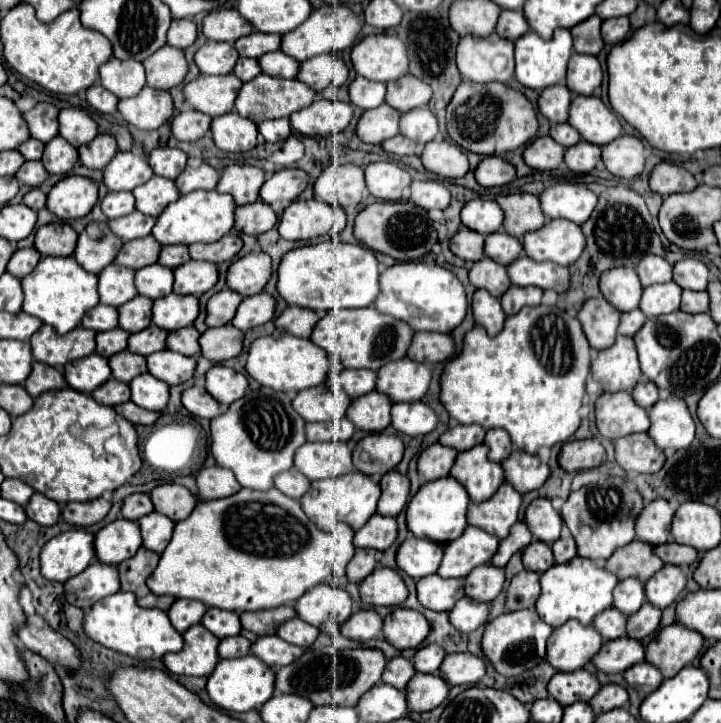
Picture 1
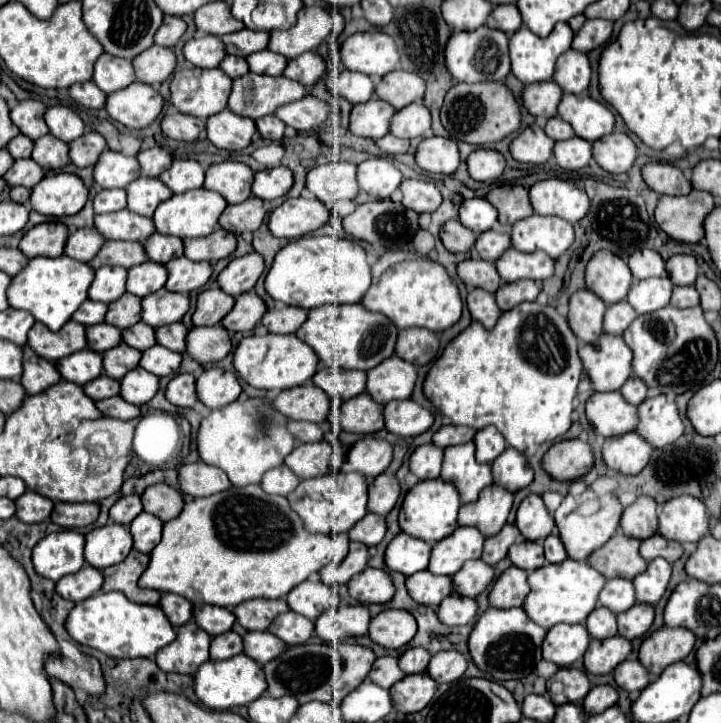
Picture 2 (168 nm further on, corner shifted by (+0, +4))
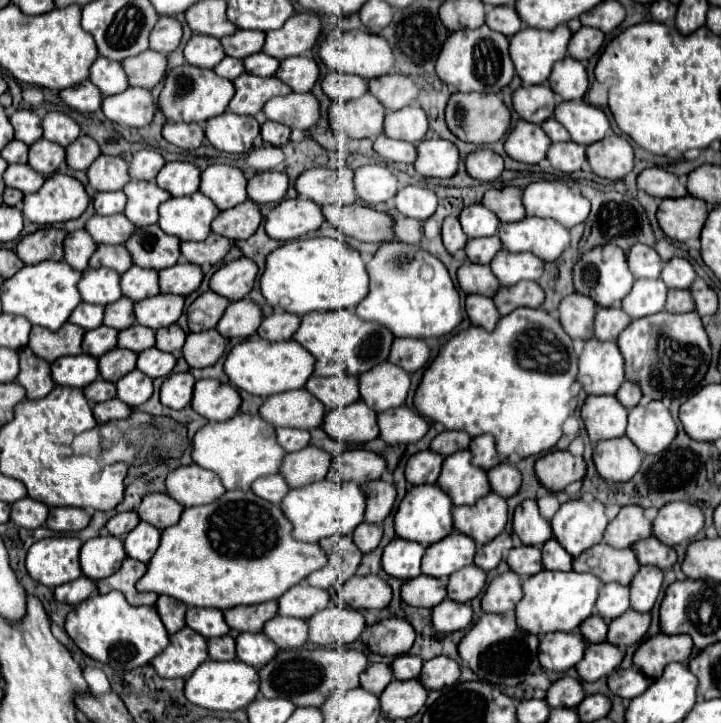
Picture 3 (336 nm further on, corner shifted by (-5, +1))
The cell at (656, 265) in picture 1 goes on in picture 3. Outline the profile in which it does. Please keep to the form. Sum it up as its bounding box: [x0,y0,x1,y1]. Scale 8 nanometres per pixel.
[628,244,662,278]

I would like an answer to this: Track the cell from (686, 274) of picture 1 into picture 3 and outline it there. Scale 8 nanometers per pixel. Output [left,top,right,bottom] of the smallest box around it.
[660,258,696,288]

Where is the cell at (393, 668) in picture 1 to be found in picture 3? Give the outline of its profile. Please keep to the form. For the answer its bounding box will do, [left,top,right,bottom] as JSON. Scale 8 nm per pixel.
[360,664,392,696]

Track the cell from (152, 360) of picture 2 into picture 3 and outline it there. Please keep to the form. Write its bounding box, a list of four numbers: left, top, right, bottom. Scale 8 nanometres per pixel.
[136,348,176,378]

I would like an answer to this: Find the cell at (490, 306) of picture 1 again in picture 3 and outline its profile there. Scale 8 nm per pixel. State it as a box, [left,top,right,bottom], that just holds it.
[466,294,500,330]

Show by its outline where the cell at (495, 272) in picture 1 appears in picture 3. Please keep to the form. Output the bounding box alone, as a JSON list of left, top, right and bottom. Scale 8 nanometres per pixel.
[458,262,500,298]

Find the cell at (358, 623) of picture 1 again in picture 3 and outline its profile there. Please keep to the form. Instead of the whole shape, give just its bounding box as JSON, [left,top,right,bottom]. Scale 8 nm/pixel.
[308,606,364,646]

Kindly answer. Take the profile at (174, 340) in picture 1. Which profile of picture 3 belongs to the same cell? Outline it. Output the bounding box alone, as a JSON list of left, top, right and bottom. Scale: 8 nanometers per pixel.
[156,324,186,354]

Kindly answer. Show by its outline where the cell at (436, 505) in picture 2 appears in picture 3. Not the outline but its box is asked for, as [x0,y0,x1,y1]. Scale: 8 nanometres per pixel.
[394,484,452,546]

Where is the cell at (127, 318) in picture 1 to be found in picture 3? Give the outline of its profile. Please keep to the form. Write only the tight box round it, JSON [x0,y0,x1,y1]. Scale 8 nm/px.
[104,296,134,330]

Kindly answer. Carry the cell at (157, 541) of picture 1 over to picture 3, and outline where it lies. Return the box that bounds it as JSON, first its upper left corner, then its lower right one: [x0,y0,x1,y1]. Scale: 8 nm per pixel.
[124,522,160,562]

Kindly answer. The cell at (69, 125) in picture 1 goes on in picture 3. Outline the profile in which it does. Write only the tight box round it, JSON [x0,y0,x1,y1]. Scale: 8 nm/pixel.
[42,112,80,146]

